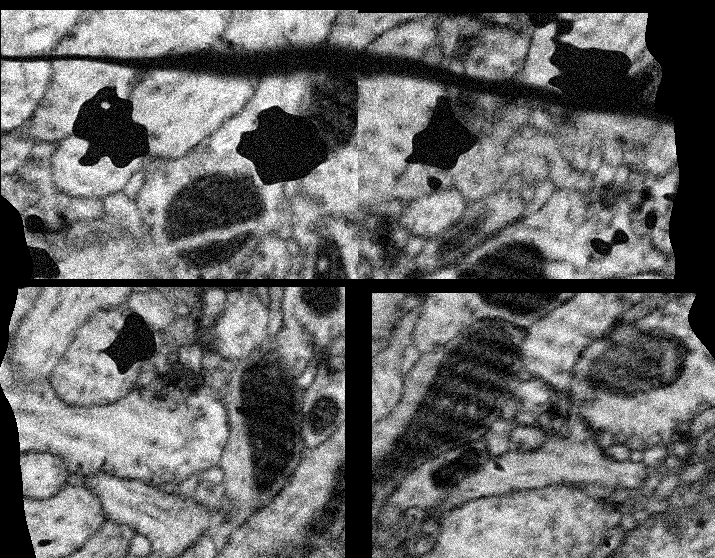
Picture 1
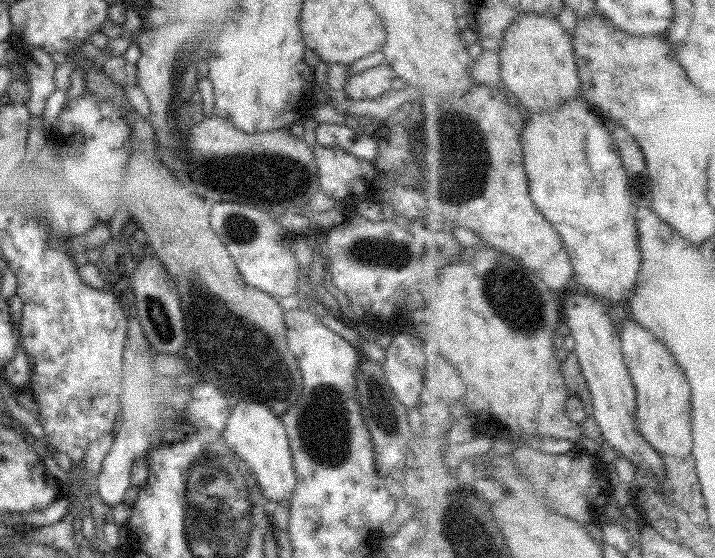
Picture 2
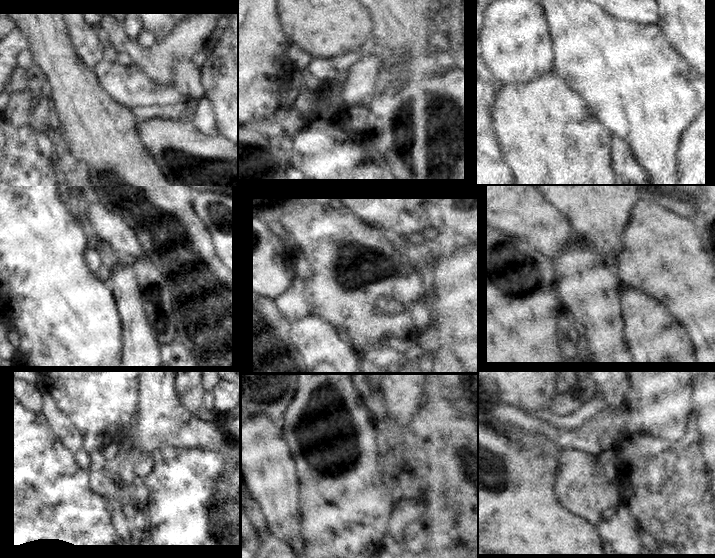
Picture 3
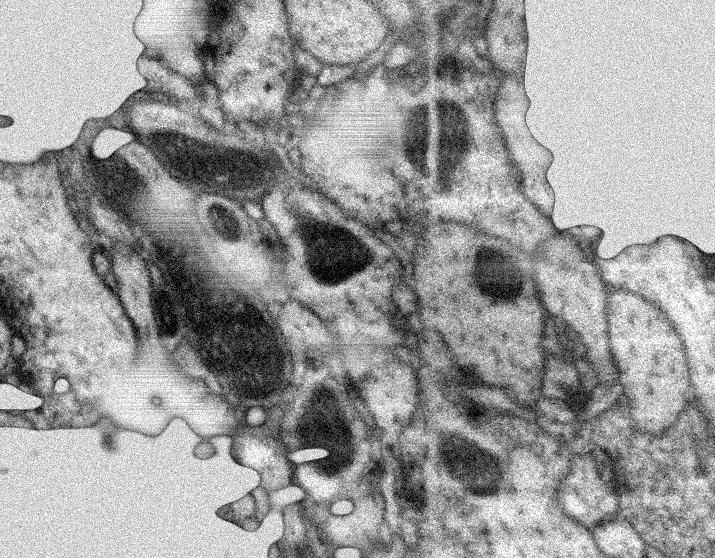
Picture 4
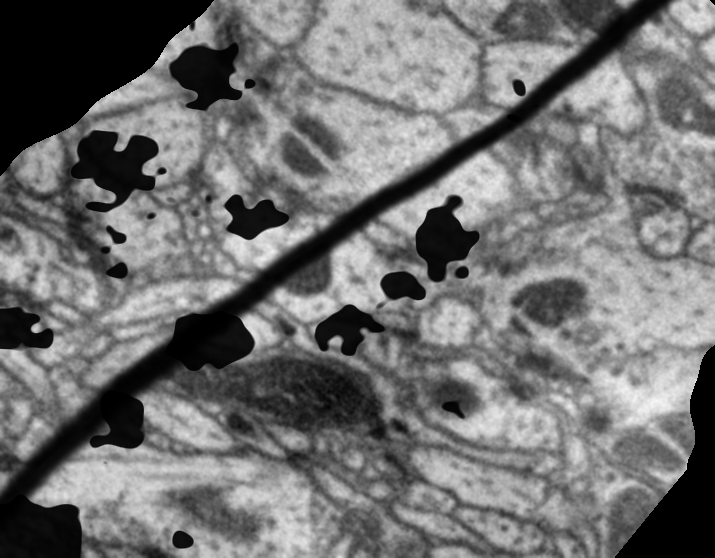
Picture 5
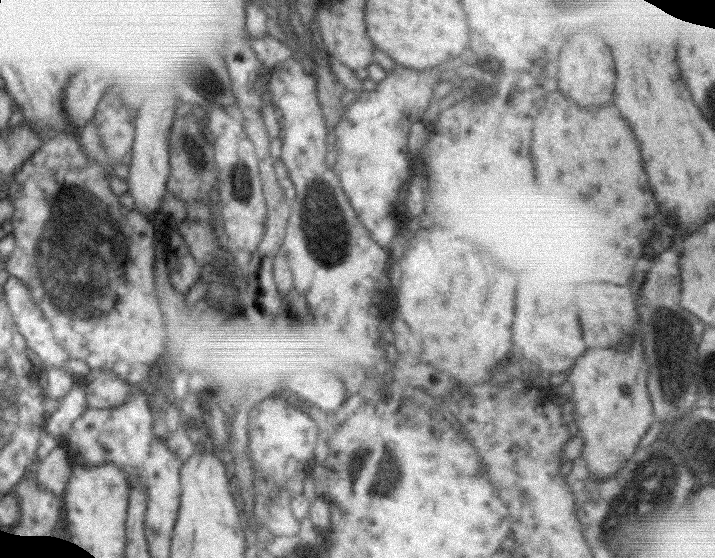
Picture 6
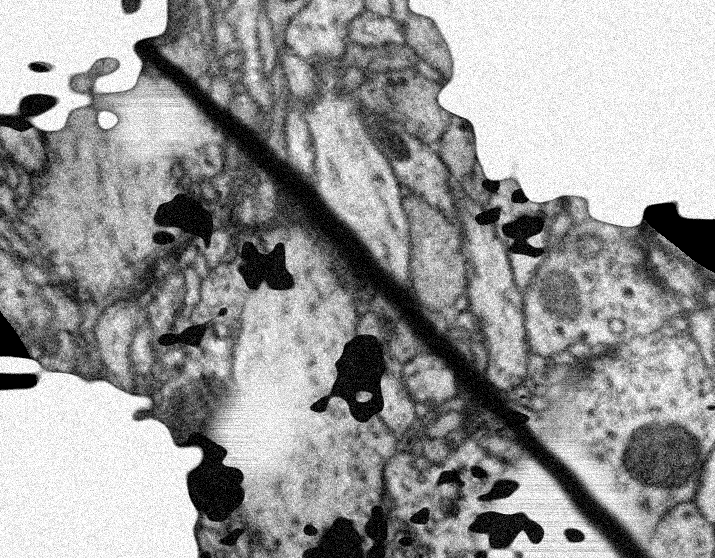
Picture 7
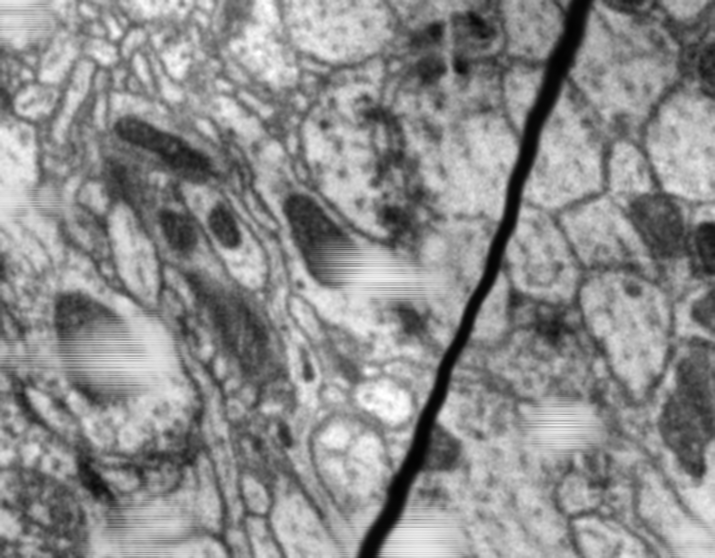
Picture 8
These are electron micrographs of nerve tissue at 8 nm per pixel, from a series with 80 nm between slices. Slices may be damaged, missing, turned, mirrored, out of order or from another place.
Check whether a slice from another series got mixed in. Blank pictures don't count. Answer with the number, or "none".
7

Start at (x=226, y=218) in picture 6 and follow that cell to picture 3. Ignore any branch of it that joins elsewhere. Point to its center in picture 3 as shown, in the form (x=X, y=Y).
(x=267, y=267)

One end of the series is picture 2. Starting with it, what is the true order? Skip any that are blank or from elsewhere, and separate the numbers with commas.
2, 1, 3, 4, 5, 8, 6

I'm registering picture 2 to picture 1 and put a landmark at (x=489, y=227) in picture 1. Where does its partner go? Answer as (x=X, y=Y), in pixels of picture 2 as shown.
(x=376, y=427)

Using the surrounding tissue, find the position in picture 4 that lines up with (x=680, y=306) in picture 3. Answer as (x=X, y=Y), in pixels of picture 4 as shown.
(x=670, y=316)

